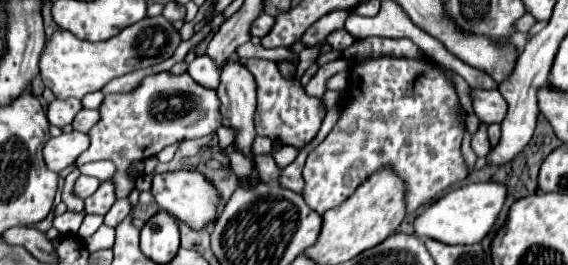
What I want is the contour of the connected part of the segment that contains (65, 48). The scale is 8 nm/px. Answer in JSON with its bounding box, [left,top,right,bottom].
[40,16,180,98]

